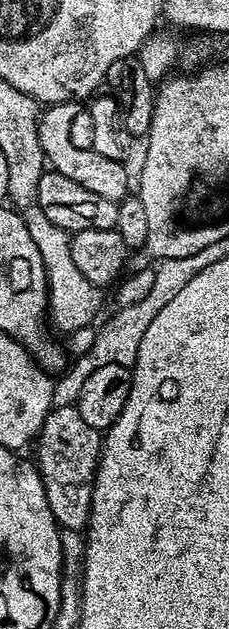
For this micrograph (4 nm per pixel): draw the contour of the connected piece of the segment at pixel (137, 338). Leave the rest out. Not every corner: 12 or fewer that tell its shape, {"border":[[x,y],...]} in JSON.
{"border":[[211,248],[162,259],[153,288],[96,329],[93,346],[54,381],[54,407],[80,398],[89,375],[134,367],[149,324],[193,280]]}

